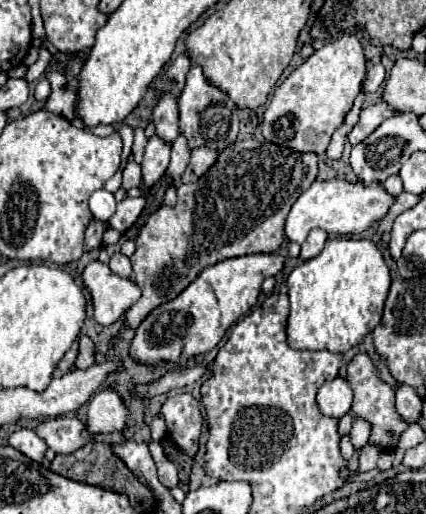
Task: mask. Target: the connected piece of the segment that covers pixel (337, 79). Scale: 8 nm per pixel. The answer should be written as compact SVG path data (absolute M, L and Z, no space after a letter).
M362 29L344 33L340 39L320 47L308 61L288 75L288 79L276 89L264 113L262 135L268 141L300 153L322 155L326 151L332 133L344 123L346 113L362 91L366 57L360 39Z

